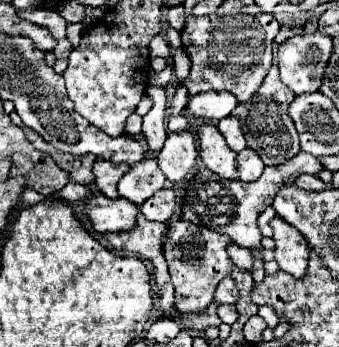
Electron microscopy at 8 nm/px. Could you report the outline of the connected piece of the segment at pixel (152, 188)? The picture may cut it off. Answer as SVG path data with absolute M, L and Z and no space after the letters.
M149 158L149 162L139 162L139 166L133 166L117 184L121 198L131 200L133 204L141 206L147 198L151 198L155 192L165 188L165 176L159 170L155 158Z

